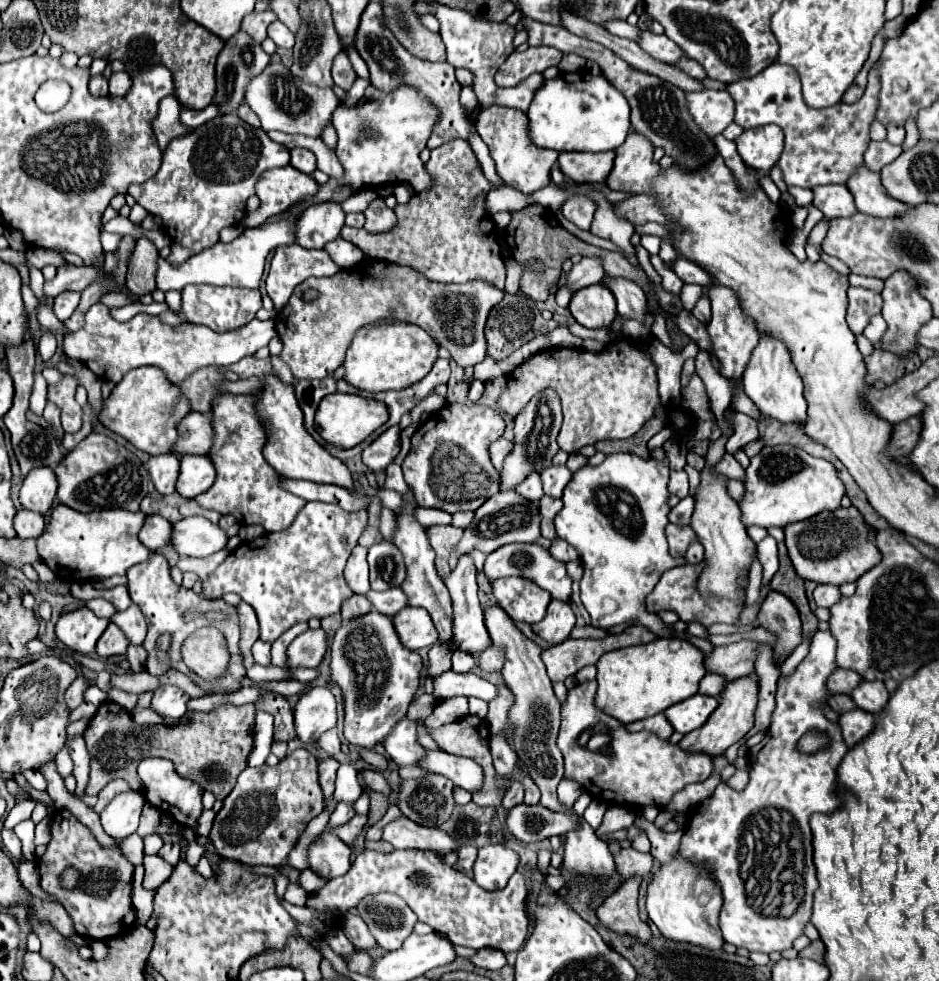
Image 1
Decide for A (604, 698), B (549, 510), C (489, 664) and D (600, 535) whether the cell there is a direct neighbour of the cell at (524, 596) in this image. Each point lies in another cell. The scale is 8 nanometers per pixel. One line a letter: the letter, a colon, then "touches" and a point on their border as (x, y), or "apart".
A: apart
B: apart
C: apart
D: apart

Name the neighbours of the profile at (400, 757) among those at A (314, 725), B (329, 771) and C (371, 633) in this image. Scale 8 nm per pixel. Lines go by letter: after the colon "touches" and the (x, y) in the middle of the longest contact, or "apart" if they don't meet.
A: apart
B: apart
C: touches (392, 728)

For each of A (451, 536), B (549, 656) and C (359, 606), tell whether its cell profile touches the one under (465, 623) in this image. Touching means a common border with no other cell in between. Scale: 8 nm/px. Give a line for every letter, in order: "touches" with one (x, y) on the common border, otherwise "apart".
A: touches (447, 574)
B: apart
C: apart

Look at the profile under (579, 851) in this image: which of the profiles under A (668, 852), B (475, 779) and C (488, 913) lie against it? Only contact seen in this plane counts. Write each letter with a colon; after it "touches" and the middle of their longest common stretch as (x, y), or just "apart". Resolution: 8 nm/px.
A: apart
B: apart
C: apart

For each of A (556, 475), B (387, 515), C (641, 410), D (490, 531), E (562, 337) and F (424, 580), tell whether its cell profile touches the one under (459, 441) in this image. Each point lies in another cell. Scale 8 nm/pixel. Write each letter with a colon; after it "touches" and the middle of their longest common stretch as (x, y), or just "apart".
A: apart
B: apart
C: touches (499, 413)
D: touches (487, 500)
E: apart
F: touches (414, 499)

